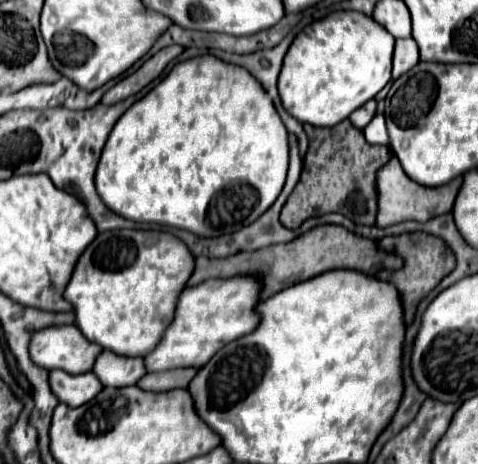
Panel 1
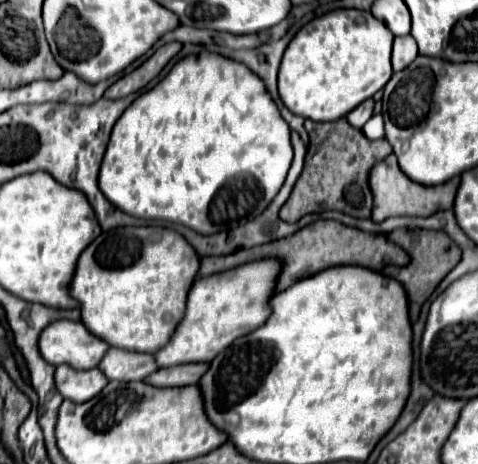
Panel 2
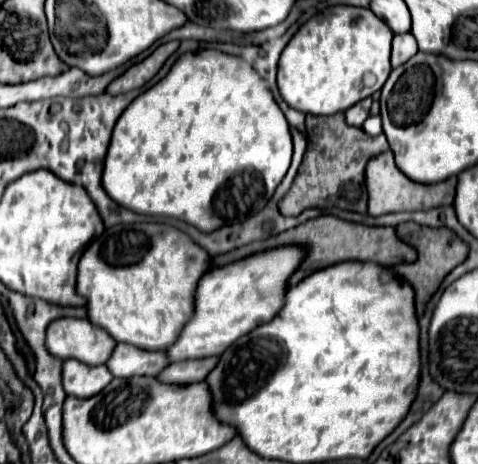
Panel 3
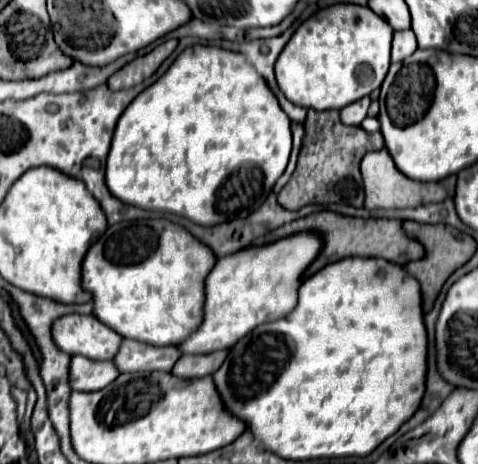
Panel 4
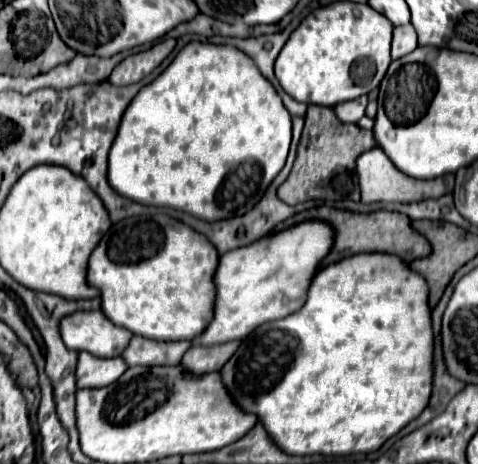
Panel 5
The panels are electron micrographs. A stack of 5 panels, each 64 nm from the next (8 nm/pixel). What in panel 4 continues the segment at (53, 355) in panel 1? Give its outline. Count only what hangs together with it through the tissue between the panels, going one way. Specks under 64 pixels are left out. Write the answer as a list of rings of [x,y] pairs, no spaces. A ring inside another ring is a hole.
[[[92,314],[58,318],[52,326],[52,340],[58,350],[70,356],[80,354],[90,360],[112,360],[122,342],[116,332],[108,332]]]

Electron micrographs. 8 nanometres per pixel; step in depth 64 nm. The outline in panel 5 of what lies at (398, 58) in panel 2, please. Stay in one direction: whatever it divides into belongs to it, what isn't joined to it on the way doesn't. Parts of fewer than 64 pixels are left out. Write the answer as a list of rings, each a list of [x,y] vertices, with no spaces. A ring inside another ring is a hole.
[[[412,24],[404,28],[394,28],[394,38],[392,38],[392,60],[398,60],[406,54],[410,54],[416,48],[416,30]]]

